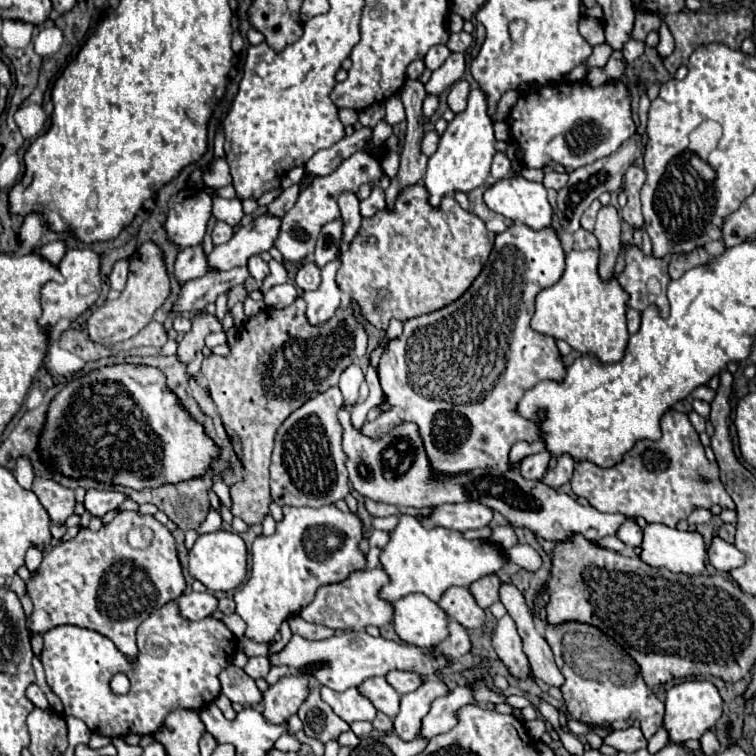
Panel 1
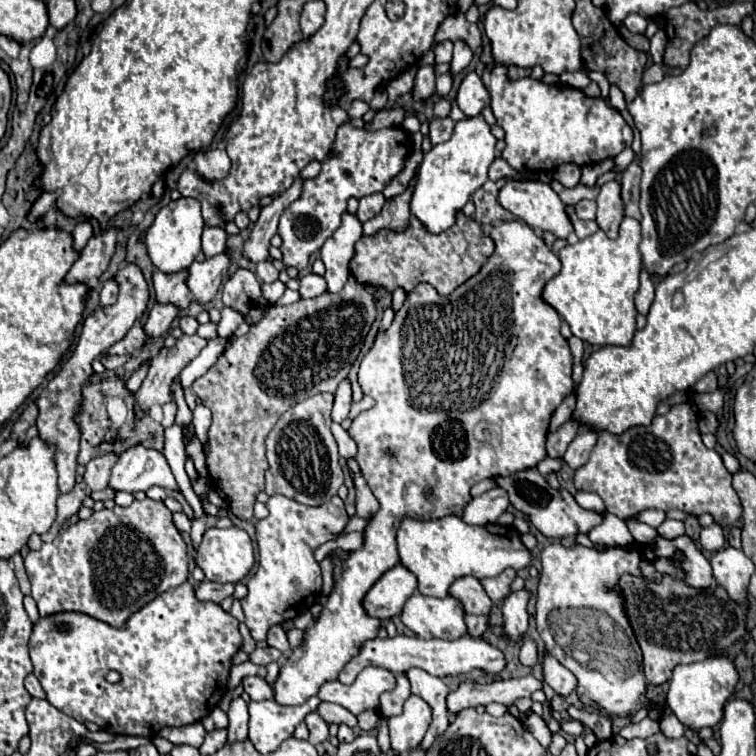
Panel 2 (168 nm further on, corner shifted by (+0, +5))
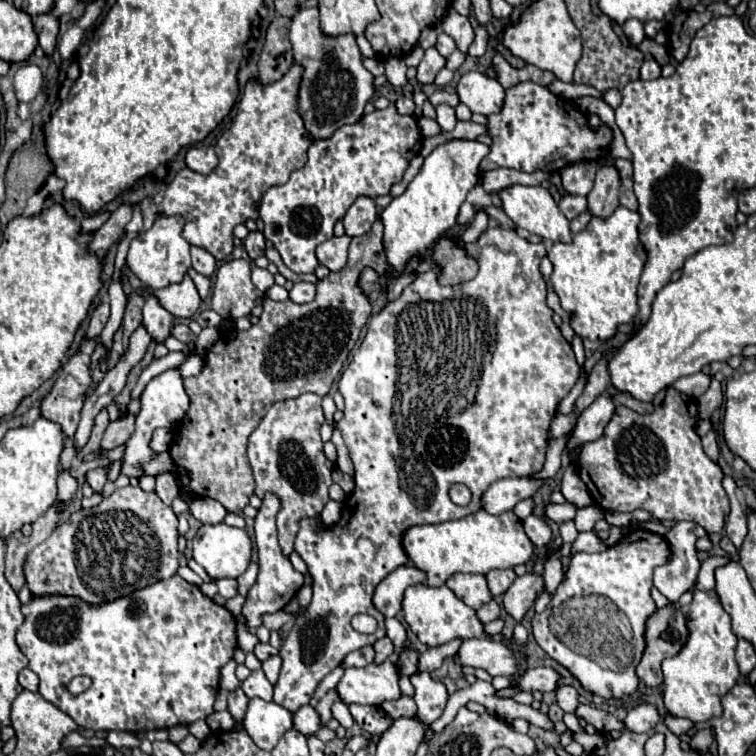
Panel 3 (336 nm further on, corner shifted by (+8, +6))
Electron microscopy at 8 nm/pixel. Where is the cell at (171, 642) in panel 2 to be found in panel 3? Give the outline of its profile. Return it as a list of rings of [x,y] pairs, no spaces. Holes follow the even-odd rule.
[[[179,574],[135,590],[127,594],[127,598],[99,606],[87,606],[81,598],[67,598],[63,594],[49,594],[47,598],[31,596],[31,600],[21,606],[21,612],[25,622],[17,632],[17,644],[29,658],[29,668],[41,680],[39,694],[87,730],[147,732],[205,720],[213,712],[217,698],[219,670],[233,658],[237,646],[235,616],[225,606],[207,598],[199,586],[185,582]],[[75,676],[91,678],[91,686],[79,696],[71,696],[67,690],[67,684]]]

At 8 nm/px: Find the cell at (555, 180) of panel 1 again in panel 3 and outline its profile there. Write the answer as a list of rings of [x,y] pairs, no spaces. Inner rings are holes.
[[[573,162],[563,168],[561,172],[561,184],[567,194],[575,196],[587,196],[593,186],[595,178],[595,162]]]

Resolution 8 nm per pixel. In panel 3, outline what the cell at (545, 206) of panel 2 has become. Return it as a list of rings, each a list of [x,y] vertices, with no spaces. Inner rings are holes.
[[[511,186],[503,192],[499,192],[505,214],[515,222],[515,226],[529,230],[531,234],[541,236],[543,240],[551,242],[571,242],[571,230],[569,220],[563,216],[563,212],[557,208],[555,200],[543,186]]]

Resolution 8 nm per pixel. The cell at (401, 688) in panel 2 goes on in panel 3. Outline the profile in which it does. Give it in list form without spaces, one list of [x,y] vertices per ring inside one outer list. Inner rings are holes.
[[[401,696],[399,700],[393,700],[393,702],[383,702],[381,708],[383,708],[393,720],[395,720],[395,718],[403,718],[403,716],[411,718],[411,716],[415,716],[415,712],[417,712],[417,706],[415,706],[413,698],[409,698],[409,696]]]

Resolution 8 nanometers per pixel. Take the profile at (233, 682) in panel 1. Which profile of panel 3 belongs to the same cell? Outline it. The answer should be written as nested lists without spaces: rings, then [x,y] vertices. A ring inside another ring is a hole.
[[[261,668],[255,670],[255,672],[251,672],[251,676],[245,682],[241,682],[241,688],[247,694],[247,698],[255,698],[257,696],[257,698],[261,698],[265,702],[273,700],[273,686],[265,678],[265,674],[263,674]]]

